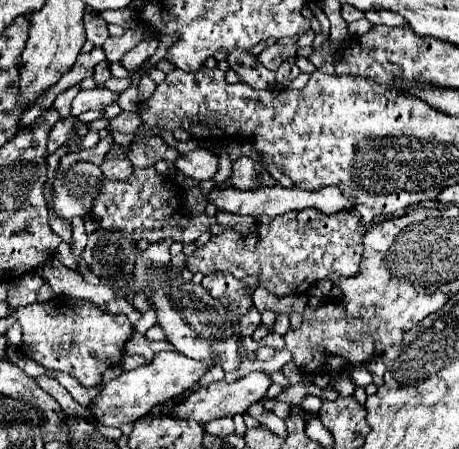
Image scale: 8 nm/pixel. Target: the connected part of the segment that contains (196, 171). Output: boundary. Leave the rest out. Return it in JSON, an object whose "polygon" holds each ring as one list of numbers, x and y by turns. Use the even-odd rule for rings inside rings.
{"polygon":[[193,149,175,161,175,167,197,181,207,181,217,173,217,155,209,149]]}

